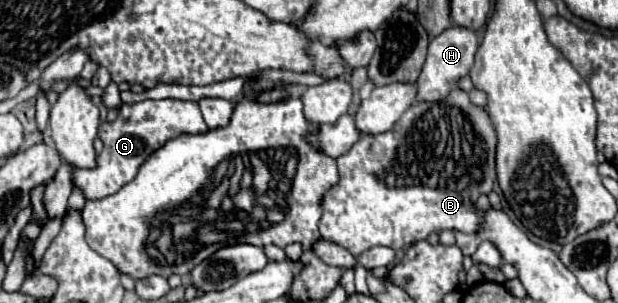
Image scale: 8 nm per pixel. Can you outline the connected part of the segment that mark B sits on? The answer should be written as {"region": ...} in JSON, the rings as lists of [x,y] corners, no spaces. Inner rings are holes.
{"region":[[[460,88],[438,102],[414,102],[394,124],[392,130],[382,134],[364,134],[338,162],[340,182],[326,194],[324,214],[320,220],[320,234],[326,240],[346,246],[346,250],[358,258],[362,252],[374,246],[388,246],[402,250],[418,240],[426,240],[430,232],[444,228],[476,232],[478,212],[474,202],[480,194],[490,194],[496,180],[496,130],[486,114],[478,106],[470,106],[468,94]]]}

